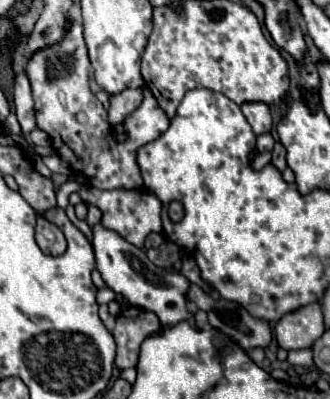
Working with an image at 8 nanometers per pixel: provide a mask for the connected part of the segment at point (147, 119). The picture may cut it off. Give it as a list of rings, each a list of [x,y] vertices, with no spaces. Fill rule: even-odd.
[[[75,20],[69,22],[67,34],[57,46],[41,48],[25,62],[25,72],[35,100],[37,128],[49,134],[57,156],[65,160],[73,172],[83,174],[89,180],[89,186],[99,190],[141,190],[143,178],[135,152],[139,146],[159,138],[169,128],[169,118],[159,108],[153,94],[143,86],[143,102],[133,114],[129,114],[129,118],[123,118],[121,124],[127,138],[119,142],[113,134],[113,126],[107,122],[107,110],[89,90],[89,68],[91,64],[83,40],[83,28]],[[55,62],[61,62],[65,70],[51,74],[49,70]]]

